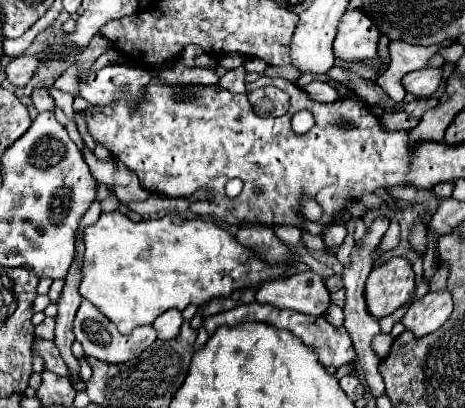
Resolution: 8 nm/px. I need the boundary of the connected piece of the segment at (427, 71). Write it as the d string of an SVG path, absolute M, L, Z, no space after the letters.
M422 68L422 70L414 70L414 72L408 72L402 80L402 86L420 96L420 98L428 98L432 96L438 86L442 84L442 68Z

